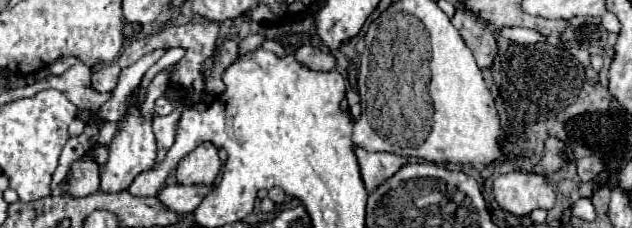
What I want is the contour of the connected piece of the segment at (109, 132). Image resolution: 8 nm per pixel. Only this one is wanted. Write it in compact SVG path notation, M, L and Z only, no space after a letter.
M105 123L103 127L101 127L101 137L97 139L97 143L95 145L109 145L113 139L115 139L115 135L117 135L117 131L119 131L121 127L117 127L117 125L113 125L113 123Z

